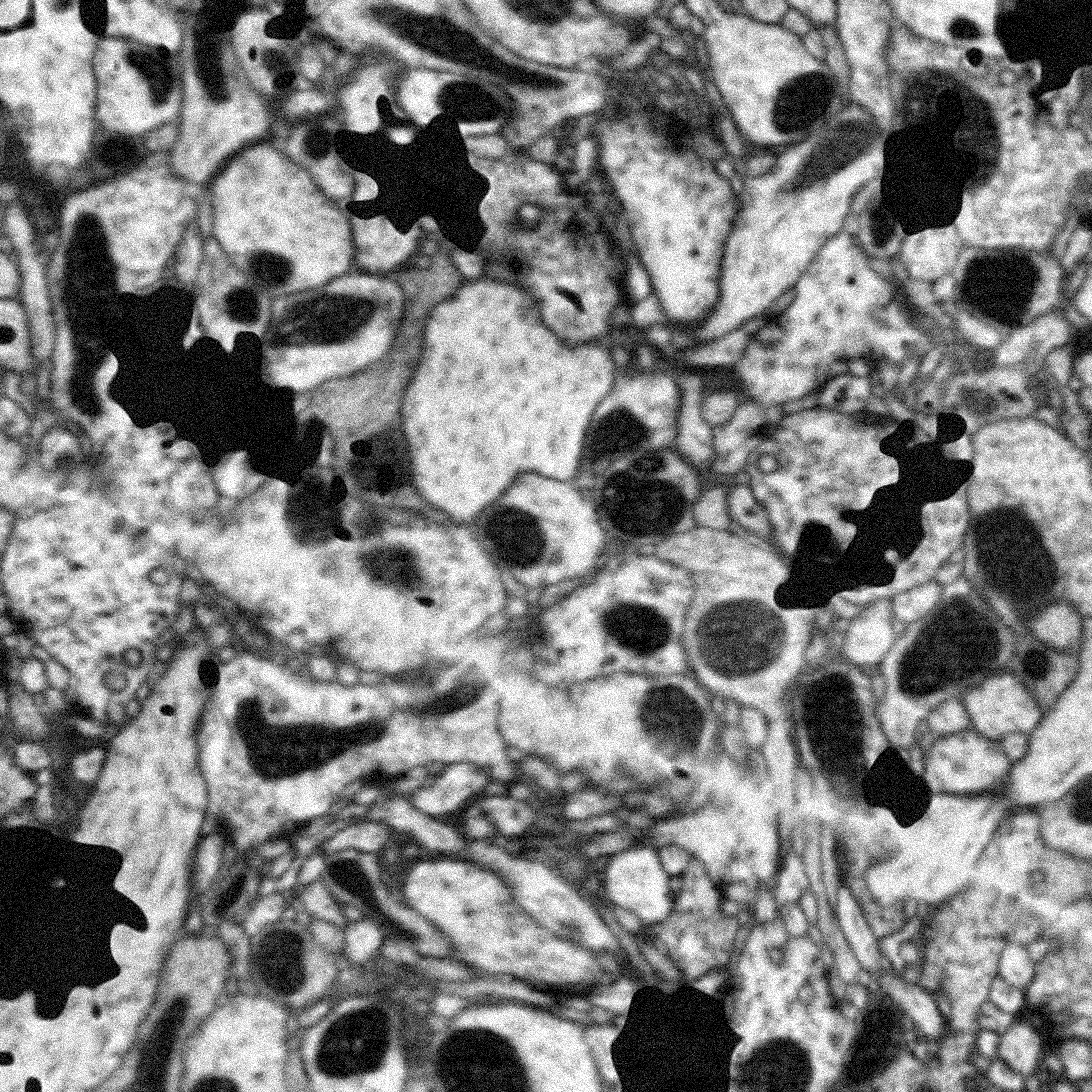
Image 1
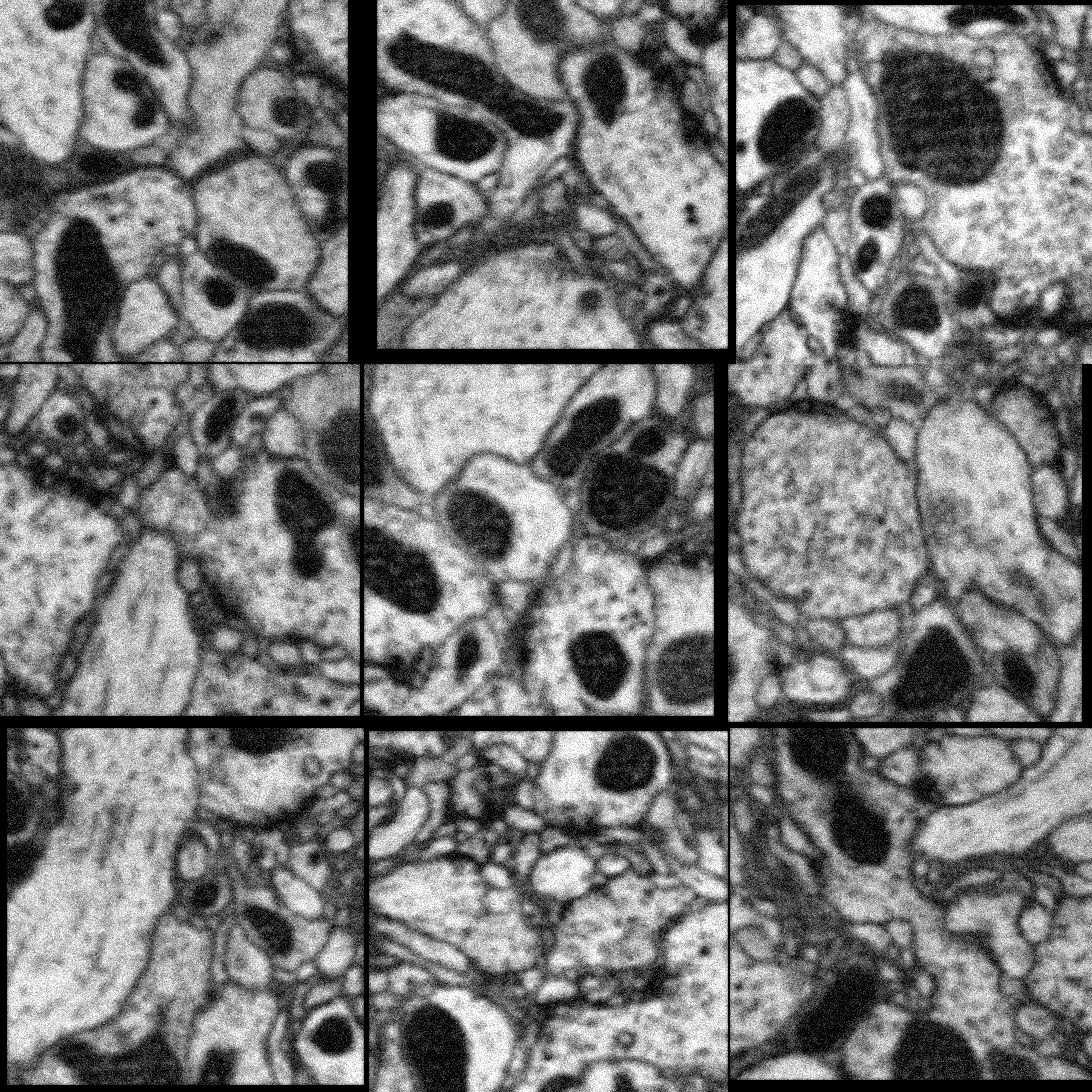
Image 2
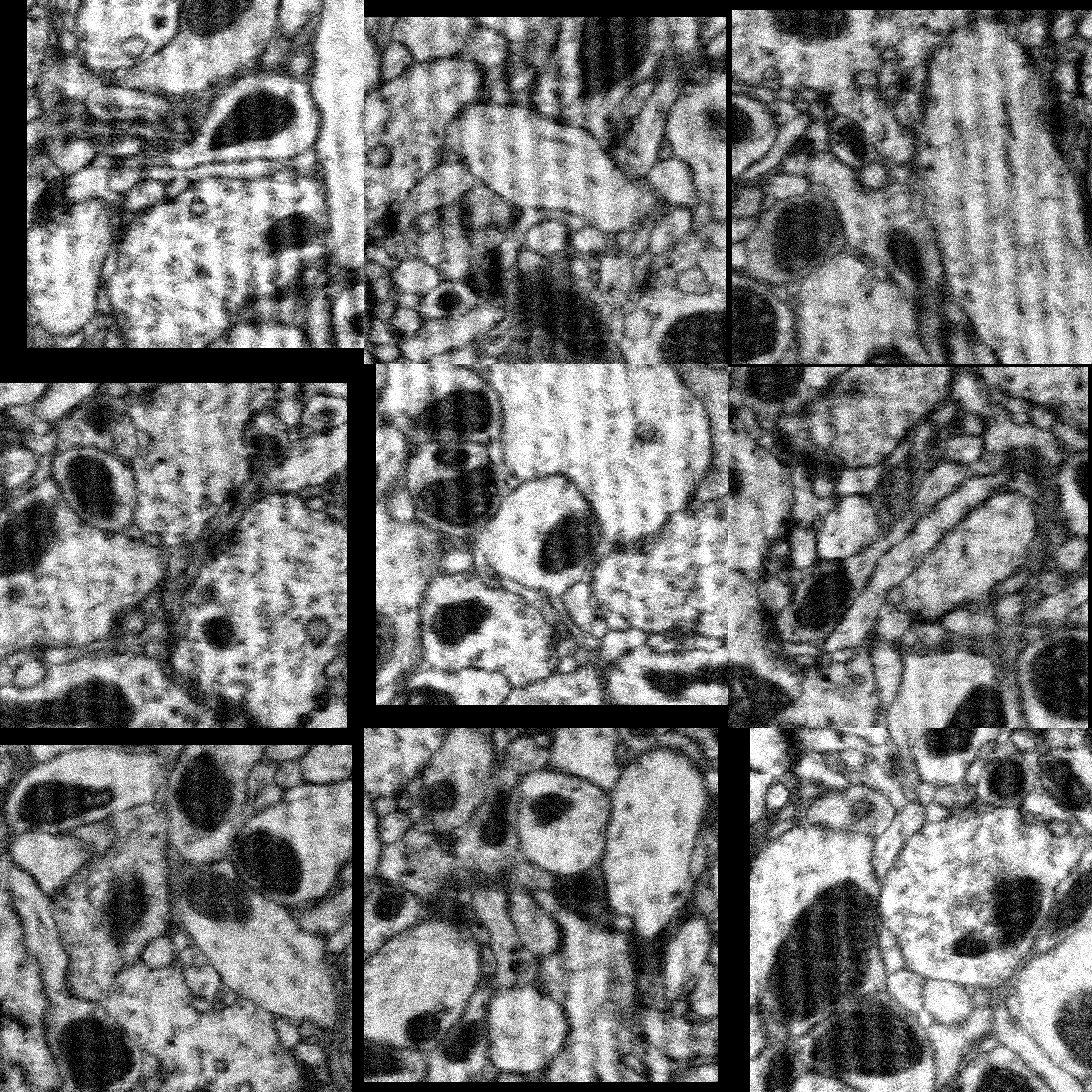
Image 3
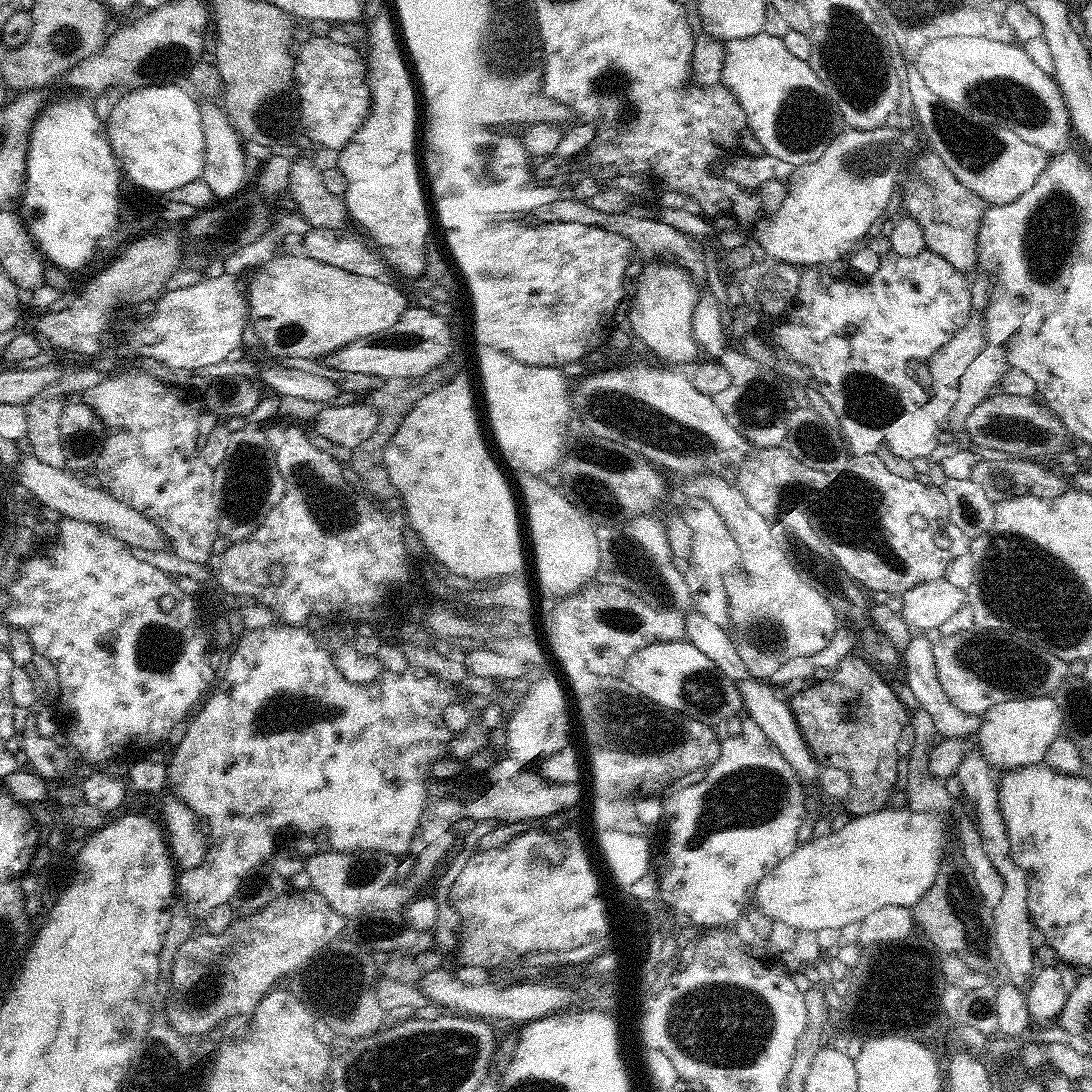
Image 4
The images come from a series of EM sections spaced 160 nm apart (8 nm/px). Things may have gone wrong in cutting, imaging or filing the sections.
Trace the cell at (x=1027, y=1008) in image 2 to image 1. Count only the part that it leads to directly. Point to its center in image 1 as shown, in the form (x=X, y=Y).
(x=1019, y=1046)

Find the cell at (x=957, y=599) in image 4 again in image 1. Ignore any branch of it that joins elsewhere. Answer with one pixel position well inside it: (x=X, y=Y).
(x=870, y=637)

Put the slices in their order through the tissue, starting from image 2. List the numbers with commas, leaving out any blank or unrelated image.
2, 1, 3, 4

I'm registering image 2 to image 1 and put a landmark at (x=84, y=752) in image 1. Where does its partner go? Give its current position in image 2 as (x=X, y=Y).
(x=49, y=742)

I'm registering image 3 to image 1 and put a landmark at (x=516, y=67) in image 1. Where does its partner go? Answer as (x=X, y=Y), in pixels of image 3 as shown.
(x=236, y=86)

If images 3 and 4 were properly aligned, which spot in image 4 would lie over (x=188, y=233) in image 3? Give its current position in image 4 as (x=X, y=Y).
(x=531, y=251)

